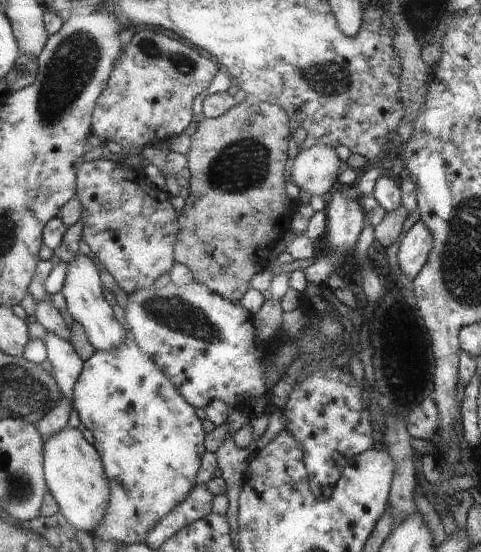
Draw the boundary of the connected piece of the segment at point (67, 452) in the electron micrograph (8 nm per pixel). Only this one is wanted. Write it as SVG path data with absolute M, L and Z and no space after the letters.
M67 426L44 441L44 477L48 491L69 525L85 533L93 533L107 511L111 489L100 452L83 439L77 428Z

